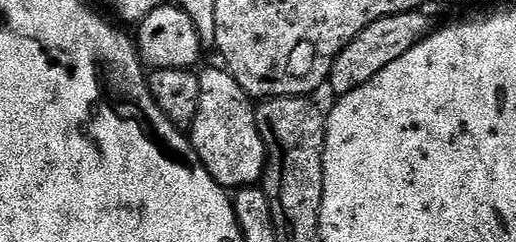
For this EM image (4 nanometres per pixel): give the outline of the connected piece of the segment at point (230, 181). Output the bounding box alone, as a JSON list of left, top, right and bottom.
[189,67,267,190]

